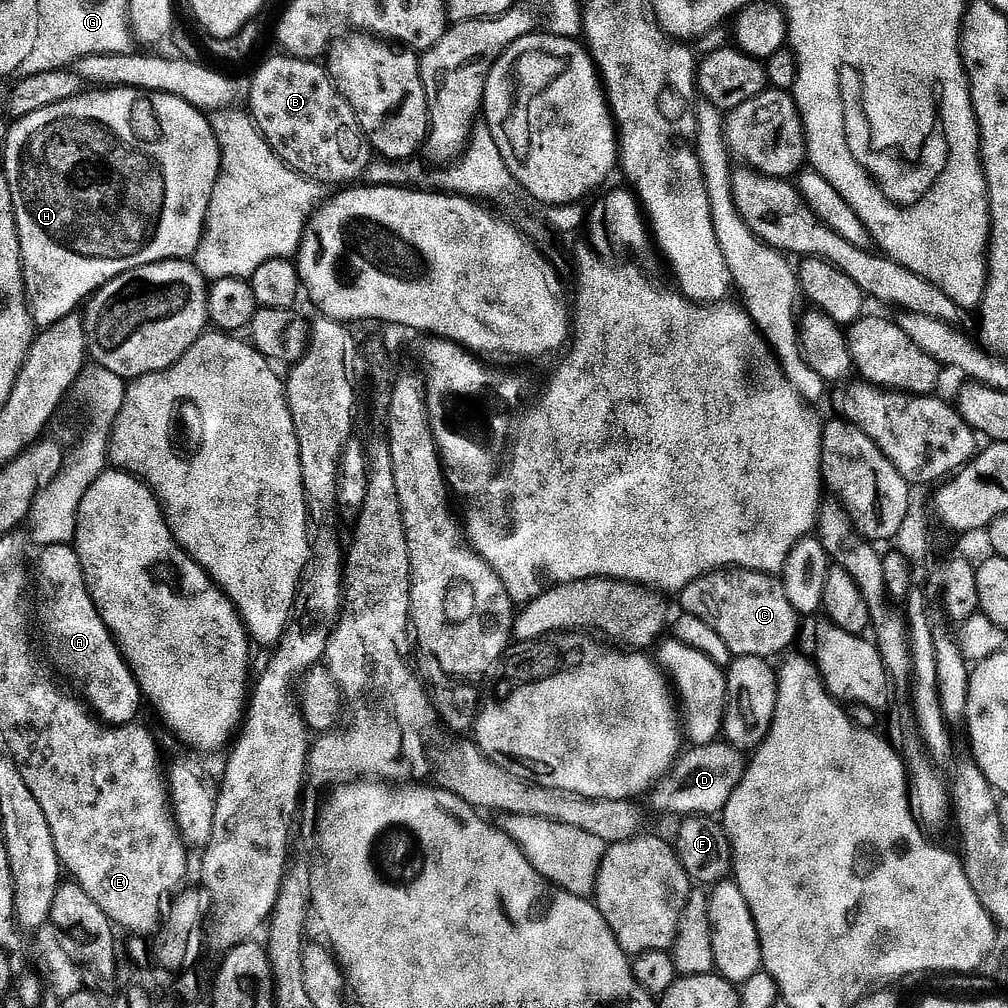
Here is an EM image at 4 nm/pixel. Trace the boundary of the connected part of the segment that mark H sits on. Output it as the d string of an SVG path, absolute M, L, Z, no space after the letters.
M105 87L103 90L94 90L91 92L85 90L80 95L70 98L66 102L58 102L54 106L46 106L46 110L34 110L34 114L29 116L21 116L8 129L8 138L3 141L4 160L2 166L6 170L6 178L10 186L10 194L14 202L14 210L16 211L16 229L18 230L18 238L20 239L20 261L24 263L24 292L28 296L28 309L32 315L32 323L37 329L43 330L54 326L54 322L58 322L62 318L73 315L91 297L93 292L98 291L104 284L108 284L116 276L121 276L124 272L134 270L138 266L150 266L157 264L163 260L188 260L195 257L200 239L204 237L204 225L208 223L208 211L210 210L210 202L214 194L214 186L220 177L220 160L222 151L220 139L216 136L216 131L212 129L212 121L204 112L196 109L190 103L183 101L182 98L172 97L168 93L144 92L140 88L123 88L123 87Z

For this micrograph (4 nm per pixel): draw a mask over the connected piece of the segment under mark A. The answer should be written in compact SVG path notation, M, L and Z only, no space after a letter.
M72 544L50 546L40 548L38 554L40 557L36 560L36 600L40 605L36 608L36 616L40 619L45 634L48 635L48 644L52 647L52 660L56 663L57 670L66 679L76 683L77 690L84 695L83 703L93 713L96 711L105 725L123 726L133 723L139 717L136 715L140 712L140 704L142 705L142 693L136 675L132 673L132 669L128 667L123 654L120 653L120 645L116 643L106 622L102 622L94 606L94 598L90 598L82 562L78 558L75 547Z

